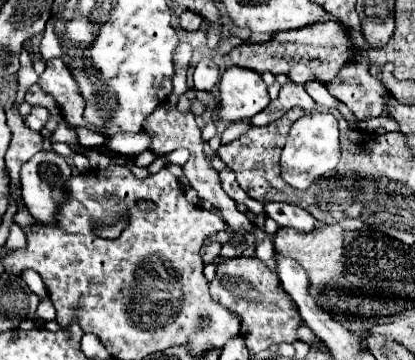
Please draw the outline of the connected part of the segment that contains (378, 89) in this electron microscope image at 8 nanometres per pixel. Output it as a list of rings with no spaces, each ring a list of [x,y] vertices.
[[[354,55],[338,77],[326,87],[336,99],[354,111],[358,121],[386,113],[384,101],[390,91],[382,81],[368,73],[368,59],[362,55]]]

